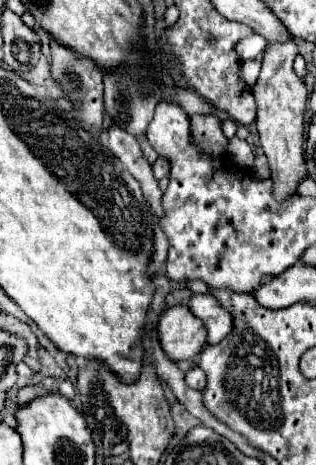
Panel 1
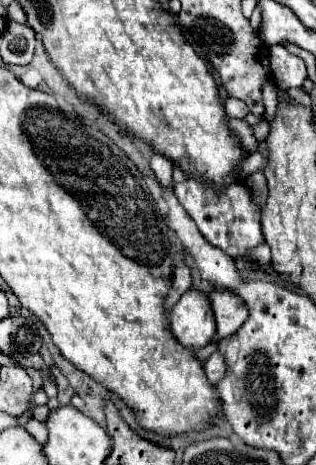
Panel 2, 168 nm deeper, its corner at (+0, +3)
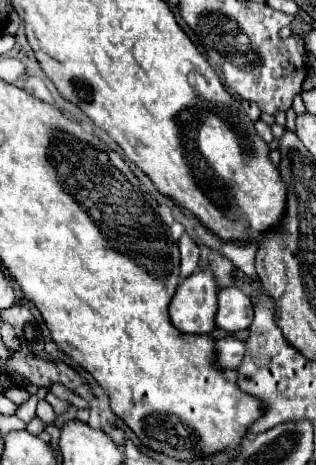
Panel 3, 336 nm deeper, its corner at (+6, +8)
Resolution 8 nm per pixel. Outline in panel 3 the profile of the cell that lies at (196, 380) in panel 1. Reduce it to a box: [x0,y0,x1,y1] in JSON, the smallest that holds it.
[216,338,244,368]

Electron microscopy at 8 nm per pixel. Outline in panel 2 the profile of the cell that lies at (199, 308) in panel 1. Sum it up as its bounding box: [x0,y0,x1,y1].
[210,289,246,337]

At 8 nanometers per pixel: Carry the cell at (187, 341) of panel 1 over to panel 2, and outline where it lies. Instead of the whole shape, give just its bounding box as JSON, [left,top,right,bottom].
[170,289,216,349]

